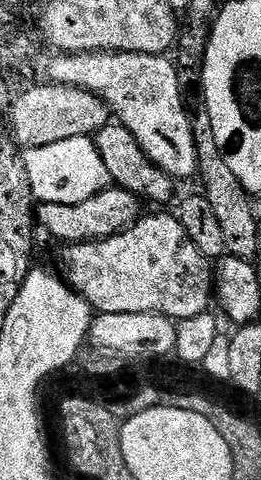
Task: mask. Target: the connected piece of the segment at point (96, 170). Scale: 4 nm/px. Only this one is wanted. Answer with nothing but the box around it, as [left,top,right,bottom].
[24,136,111,204]

